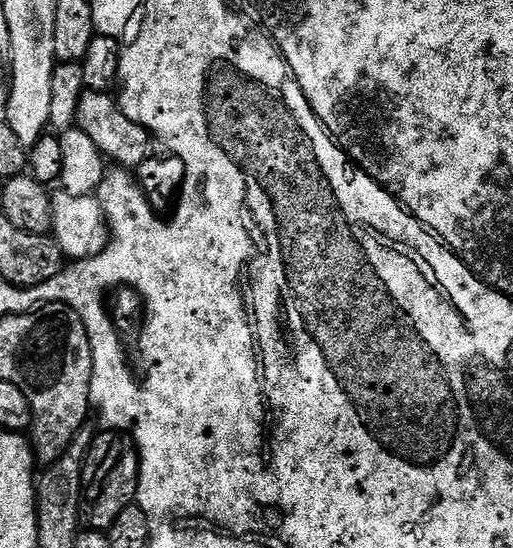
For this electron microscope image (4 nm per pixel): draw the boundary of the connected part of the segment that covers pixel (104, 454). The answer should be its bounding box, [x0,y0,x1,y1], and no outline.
[81,428,141,532]

